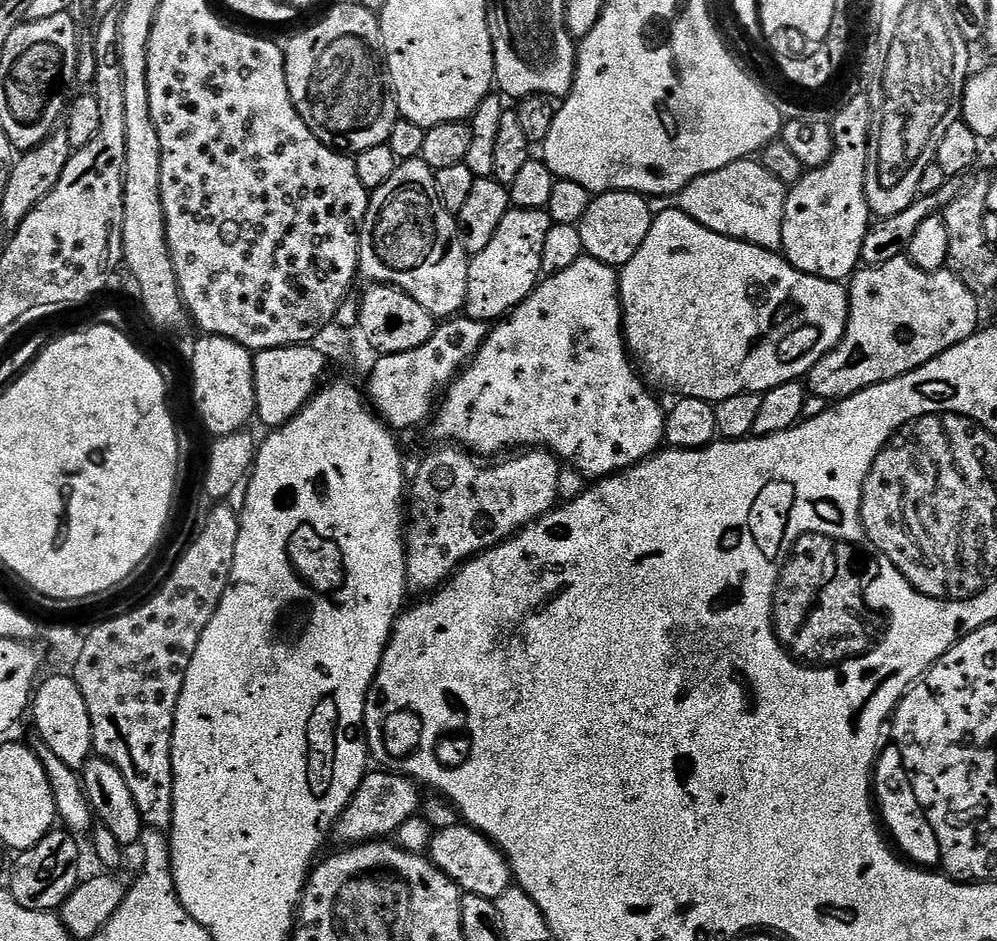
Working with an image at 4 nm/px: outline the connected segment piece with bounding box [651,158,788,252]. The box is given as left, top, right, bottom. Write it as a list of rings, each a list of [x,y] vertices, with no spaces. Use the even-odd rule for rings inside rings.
[[[759,159],[739,160],[690,182],[675,196],[657,196],[651,201],[653,213],[677,207],[704,228],[726,238],[741,240],[771,252],[782,249],[782,222],[788,188],[766,170]]]

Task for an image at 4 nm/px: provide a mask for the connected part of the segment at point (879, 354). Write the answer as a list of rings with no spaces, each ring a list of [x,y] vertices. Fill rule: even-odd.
[[[907,255],[898,258],[890,258],[890,262],[882,262],[882,266],[874,266],[869,264],[861,267],[859,271],[851,277],[848,289],[848,325],[844,331],[844,337],[837,342],[836,346],[829,350],[818,363],[808,371],[806,377],[806,387],[809,393],[818,395],[819,398],[826,398],[830,402],[839,402],[850,398],[854,394],[858,394],[862,390],[866,390],[870,386],[878,386],[882,382],[890,382],[899,376],[905,376],[907,372],[918,370],[922,366],[926,366],[926,362],[936,360],[946,350],[950,350],[954,346],[958,346],[958,342],[962,342],[966,338],[973,336],[981,327],[980,324],[980,304],[981,301],[972,291],[962,282],[962,278],[958,278],[954,273],[941,270],[939,272],[927,272],[918,266],[914,266],[914,262],[909,260]]]

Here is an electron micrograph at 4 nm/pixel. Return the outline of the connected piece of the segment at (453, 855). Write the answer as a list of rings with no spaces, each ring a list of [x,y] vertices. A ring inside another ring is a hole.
[[[463,822],[449,829],[437,831],[433,835],[430,859],[438,870],[446,873],[460,887],[461,893],[464,894],[478,894],[487,900],[496,901],[514,884],[512,865],[508,863],[508,857],[478,829],[469,828]]]

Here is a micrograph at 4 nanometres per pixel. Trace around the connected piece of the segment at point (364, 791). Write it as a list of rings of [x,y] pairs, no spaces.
[[[372,770],[358,786],[354,798],[346,806],[346,810],[336,820],[334,840],[340,846],[355,846],[369,842],[380,842],[391,837],[412,816],[422,808],[421,785],[410,776],[397,776],[387,770]]]

